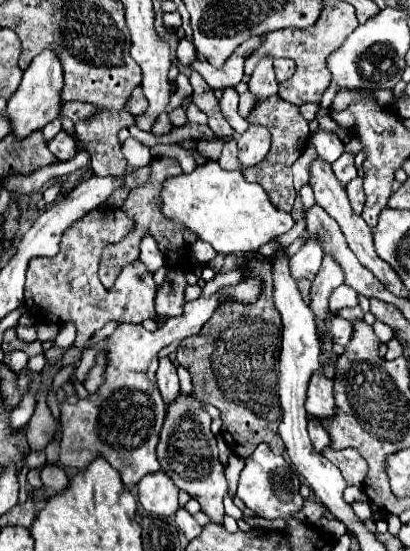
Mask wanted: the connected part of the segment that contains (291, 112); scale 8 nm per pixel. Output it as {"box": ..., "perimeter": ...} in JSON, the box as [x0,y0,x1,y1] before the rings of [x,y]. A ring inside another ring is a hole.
{"box":[218,96,310,212],"perimeter":[[[272,96],[272,98],[266,98],[264,102],[260,102],[246,120],[250,124],[258,124],[258,126],[264,126],[270,130],[272,148],[270,148],[268,156],[260,164],[252,166],[250,170],[243,170],[238,160],[237,143],[231,139],[224,143],[218,163],[225,170],[240,170],[248,182],[256,182],[256,184],[264,186],[264,190],[270,196],[270,200],[274,202],[274,206],[278,206],[284,212],[290,212],[293,209],[294,198],[297,196],[294,184],[292,184],[292,164],[296,162],[296,156],[302,154],[310,137],[308,122],[302,118],[298,106],[282,100],[280,96]]]}

